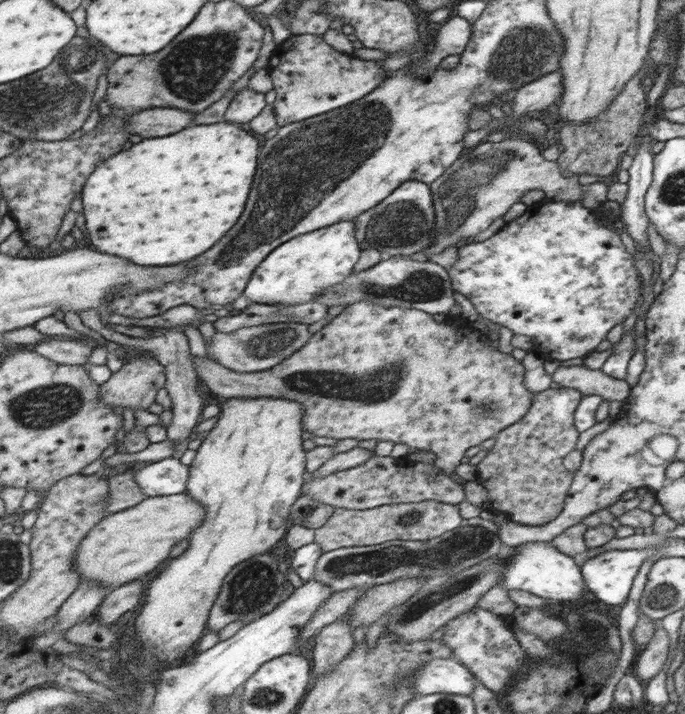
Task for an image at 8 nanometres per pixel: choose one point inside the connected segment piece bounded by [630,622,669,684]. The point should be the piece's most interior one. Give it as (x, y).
(647, 664)

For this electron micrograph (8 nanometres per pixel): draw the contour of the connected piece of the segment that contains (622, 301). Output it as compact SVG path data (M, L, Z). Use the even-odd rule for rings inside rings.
M580 199L574 201L557 201L545 200L530 204L523 213L509 221L492 236L480 242L469 241L467 244L456 248L457 262L451 264L451 268L446 270L450 277L450 287L459 292L471 302L471 306L477 311L478 316L489 322L495 322L498 326L505 326L511 330L512 334L521 334L521 336L529 336L537 346L539 346L538 355L547 360L547 356L542 354L557 354L557 356L549 356L551 360L571 360L571 358L585 357L587 352L591 352L597 344L599 344L607 332L619 324L633 312L635 302L637 302L637 290L639 290L639 280L635 273L633 256L627 252L625 246L621 244L619 235L615 229L607 228L600 223L600 219L605 215L600 210L592 210L581 205Z

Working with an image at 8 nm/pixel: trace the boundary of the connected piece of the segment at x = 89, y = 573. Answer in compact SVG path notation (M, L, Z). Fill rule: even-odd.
M182 493L179 495L172 496L157 496L157 497L148 497L145 501L137 504L133 509L129 508L115 514L109 514L106 518L107 520L103 520L101 524L97 525L91 534L84 539L84 541L80 544L78 548L78 552L76 552L76 556L74 556L74 563L76 564L76 569L82 576L81 582L85 579L91 579L94 581L99 581L102 585L105 585L111 590L115 590L115 588L123 586L131 581L137 580L141 578L141 576L147 576L147 574L151 574L151 570L155 570L155 568L159 568L161 566L161 562L165 562L167 558L169 558L169 554L171 554L171 550L173 550L173 545L179 544L181 540L187 540L201 525L203 525L203 520L206 520L207 516L207 508L203 506L203 504L199 504L197 500L193 500L191 496L187 493Z

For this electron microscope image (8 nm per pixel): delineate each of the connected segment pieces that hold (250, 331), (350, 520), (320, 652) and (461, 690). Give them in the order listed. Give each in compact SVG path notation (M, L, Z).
M297 322L260 324L242 328L239 332L216 331L212 339L205 343L205 348L207 354L215 361L235 372L259 372L282 363L303 348L312 336L313 334L309 332L309 324Z
M422 501L379 506L368 510L335 509L329 522L316 530L316 540L323 552L339 548L381 544L391 540L425 541L454 531L461 524L458 506L441 501Z
M339 619L322 628L316 635L313 649L314 675L316 680L331 672L352 649L352 626L347 619Z
M453 658L426 660L414 675L414 687L423 695L448 692L472 696L478 682L465 665Z

